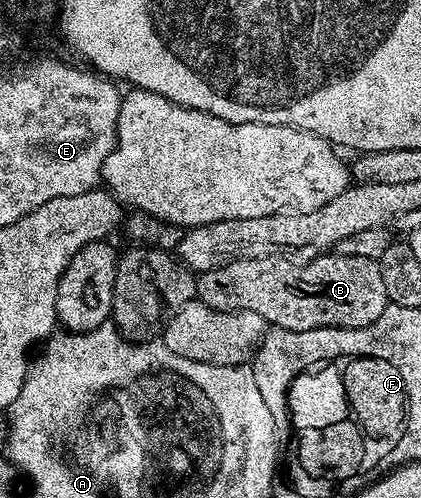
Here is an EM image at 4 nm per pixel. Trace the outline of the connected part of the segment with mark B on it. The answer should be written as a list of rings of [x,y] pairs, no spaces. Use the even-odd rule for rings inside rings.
[[[321,253],[310,263],[292,263],[285,255],[233,259],[197,275],[197,299],[216,311],[259,313],[266,324],[306,331],[320,327],[366,327],[390,302],[378,260]]]

